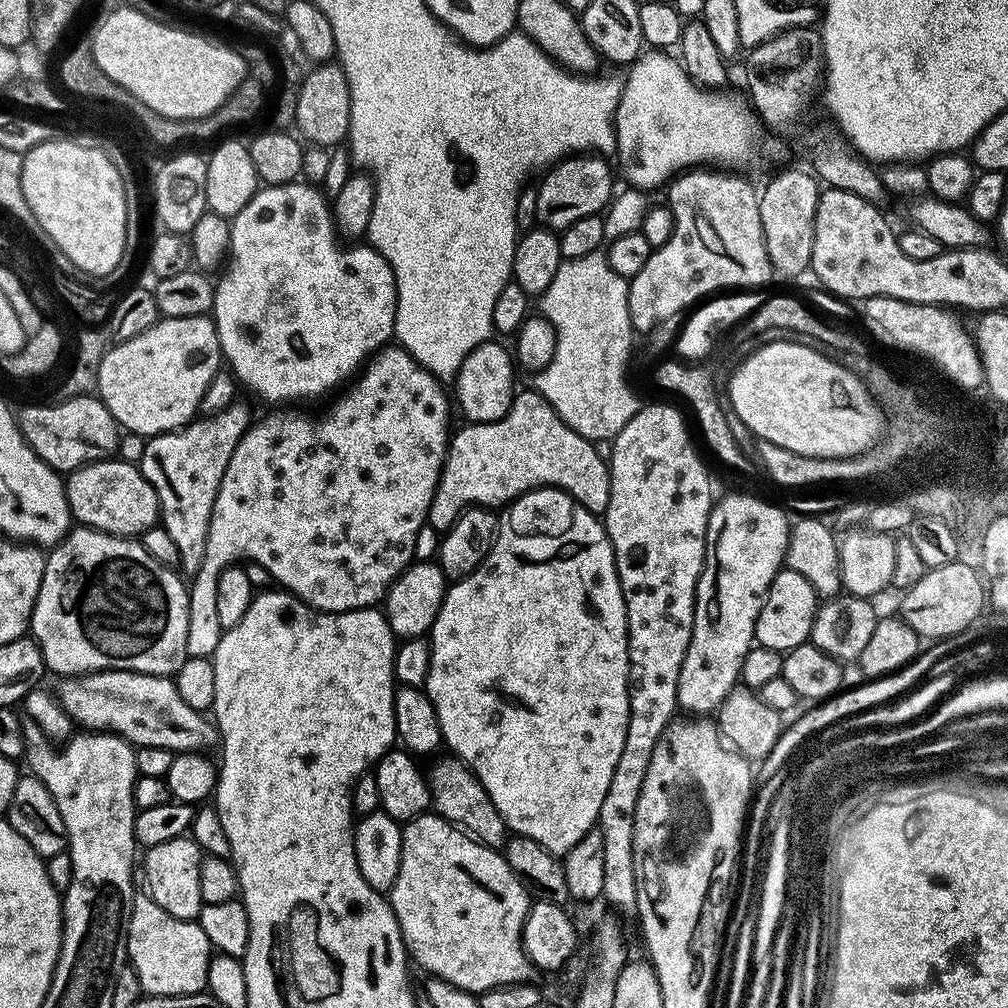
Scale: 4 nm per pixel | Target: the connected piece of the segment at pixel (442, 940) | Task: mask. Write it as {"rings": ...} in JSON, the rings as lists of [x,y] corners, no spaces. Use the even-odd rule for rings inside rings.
{"rings":[[[429,810],[422,816],[415,816],[413,820],[407,821],[403,825],[402,858],[398,866],[398,878],[394,882],[392,889],[390,889],[390,903],[394,914],[398,918],[400,935],[404,938],[404,946],[409,957],[415,963],[417,960],[429,972],[427,974],[429,977],[445,980],[473,994],[485,992],[494,986],[523,984],[533,979],[534,969],[522,946],[522,930],[524,929],[524,923],[528,917],[528,909],[530,907],[530,893],[528,889],[525,888],[523,882],[518,879],[514,874],[514,870],[506,862],[503,851],[488,848],[481,840],[476,839],[475,836],[469,836],[464,829],[456,827],[455,824],[445,820],[443,816],[435,811]]]}

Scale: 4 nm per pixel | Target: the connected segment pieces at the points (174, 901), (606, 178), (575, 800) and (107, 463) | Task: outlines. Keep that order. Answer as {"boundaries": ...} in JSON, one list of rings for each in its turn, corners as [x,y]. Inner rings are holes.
{"boundaries":[[[[188,834],[170,838],[170,842],[158,842],[158,846],[147,849],[142,856],[147,895],[152,896],[166,914],[174,914],[174,918],[179,920],[199,921],[200,912],[204,909],[200,879],[204,858],[205,853]]],[[[573,154],[559,162],[551,165],[543,173],[544,181],[538,184],[537,192],[537,210],[536,214],[539,223],[548,230],[563,230],[574,226],[578,218],[587,216],[601,215],[607,209],[610,201],[613,199],[612,192],[612,168],[603,160],[600,154]]],[[[534,488],[530,492],[524,492],[516,497],[511,504],[507,505],[506,512],[508,516],[501,515],[498,520],[498,531],[496,539],[492,542],[492,549],[486,554],[486,558],[477,568],[473,570],[466,578],[457,580],[447,585],[444,593],[444,601],[438,610],[438,618],[434,618],[432,630],[430,633],[430,647],[432,650],[432,661],[428,667],[428,683],[426,691],[430,702],[434,702],[434,710],[438,714],[440,723],[440,734],[445,745],[449,744],[451,751],[457,760],[463,760],[465,766],[486,786],[486,794],[494,802],[498,814],[502,814],[505,824],[515,835],[534,838],[547,852],[553,854],[563,854],[569,852],[586,834],[597,827],[602,802],[606,802],[606,790],[610,790],[610,778],[614,778],[614,766],[618,766],[618,757],[622,755],[622,746],[626,746],[626,726],[628,725],[628,715],[630,714],[630,702],[628,701],[628,619],[626,618],[626,602],[624,601],[624,591],[618,578],[616,569],[616,555],[612,549],[612,543],[608,537],[608,532],[604,528],[603,519],[597,513],[583,508],[575,498],[561,488]]],[[[121,458],[96,460],[67,473],[64,493],[68,495],[73,521],[80,526],[97,528],[99,532],[136,538],[146,529],[157,527],[160,518],[160,503],[154,486],[150,486],[135,463]]]]}

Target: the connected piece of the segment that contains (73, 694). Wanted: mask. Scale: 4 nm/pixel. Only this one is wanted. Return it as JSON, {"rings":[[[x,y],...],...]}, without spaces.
{"rings":[[[85,672],[83,676],[70,676],[59,681],[58,699],[69,718],[84,730],[107,730],[124,737],[129,744],[140,748],[158,746],[173,753],[207,753],[207,748],[220,744],[220,730],[205,713],[194,710],[178,694],[175,679],[166,676],[147,676],[141,672]]]}

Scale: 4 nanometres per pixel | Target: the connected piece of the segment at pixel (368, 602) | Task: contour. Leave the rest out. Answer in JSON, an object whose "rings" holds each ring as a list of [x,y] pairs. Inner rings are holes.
{"rings":[[[385,346],[363,365],[362,371],[355,377],[356,385],[353,388],[345,387],[343,389],[345,392],[321,416],[307,416],[304,412],[295,412],[292,406],[280,406],[277,407],[280,408],[277,412],[268,412],[261,420],[259,417],[249,424],[238,446],[234,446],[234,454],[230,454],[230,466],[226,466],[226,474],[222,474],[222,482],[218,486],[218,494],[212,507],[210,530],[206,538],[206,554],[202,558],[202,566],[191,577],[192,584],[190,580],[186,634],[186,650],[189,656],[210,658],[214,650],[218,650],[218,642],[222,635],[216,601],[218,578],[222,570],[239,565],[241,562],[251,562],[255,567],[265,568],[281,589],[291,592],[300,600],[305,600],[319,612],[356,612],[359,608],[371,608],[383,601],[390,585],[408,569],[409,564],[413,563],[415,556],[412,555],[416,552],[420,531],[425,531],[428,523],[430,502],[440,481],[444,457],[448,455],[450,439],[448,396],[444,393],[443,386],[432,376],[435,375],[429,369],[423,368],[405,348]]]}

